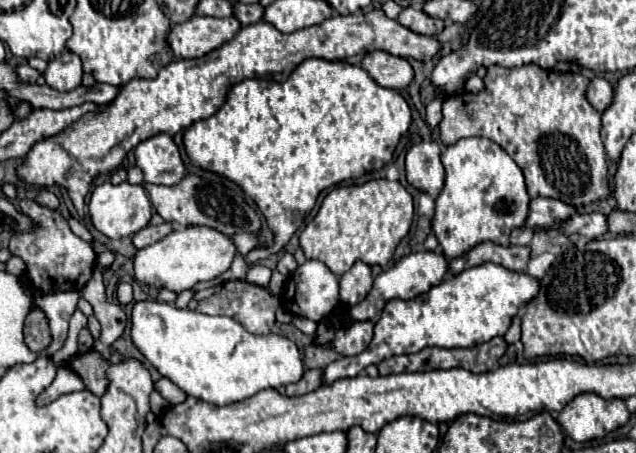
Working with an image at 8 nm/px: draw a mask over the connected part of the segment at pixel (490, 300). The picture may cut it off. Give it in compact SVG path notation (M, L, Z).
M493 262L473 266L457 276L445 278L441 284L431 286L425 294L413 300L389 300L379 320L375 322L373 340L369 348L357 356L331 362L323 370L323 382L331 384L345 376L357 376L369 364L379 364L385 358L397 354L413 354L427 346L439 348L469 348L481 342L489 342L495 336L503 336L517 310L535 298L539 284L525 272L511 272Z

